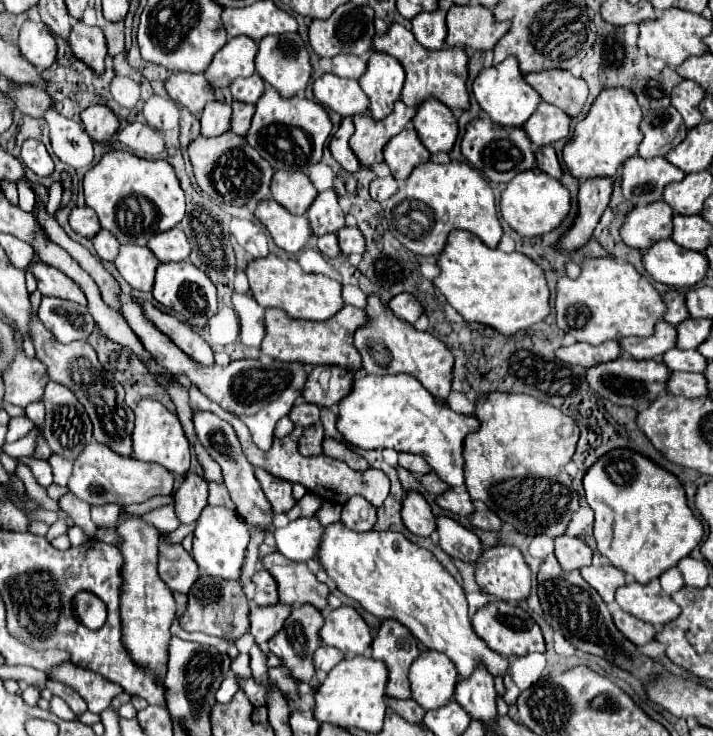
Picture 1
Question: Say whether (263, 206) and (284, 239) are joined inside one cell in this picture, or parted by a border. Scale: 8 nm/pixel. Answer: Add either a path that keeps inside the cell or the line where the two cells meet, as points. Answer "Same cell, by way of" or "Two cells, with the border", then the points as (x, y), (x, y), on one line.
Same cell, by way of (283, 219)

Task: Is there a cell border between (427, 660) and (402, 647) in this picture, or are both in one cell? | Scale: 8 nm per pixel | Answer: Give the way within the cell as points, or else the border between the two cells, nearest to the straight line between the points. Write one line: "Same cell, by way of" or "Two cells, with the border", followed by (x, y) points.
Two cells, with the border (413, 700), (411, 683), (409, 680), (409, 670), (412, 666), (412, 663), (418, 658), (418, 655), (420, 655), (421, 652)

